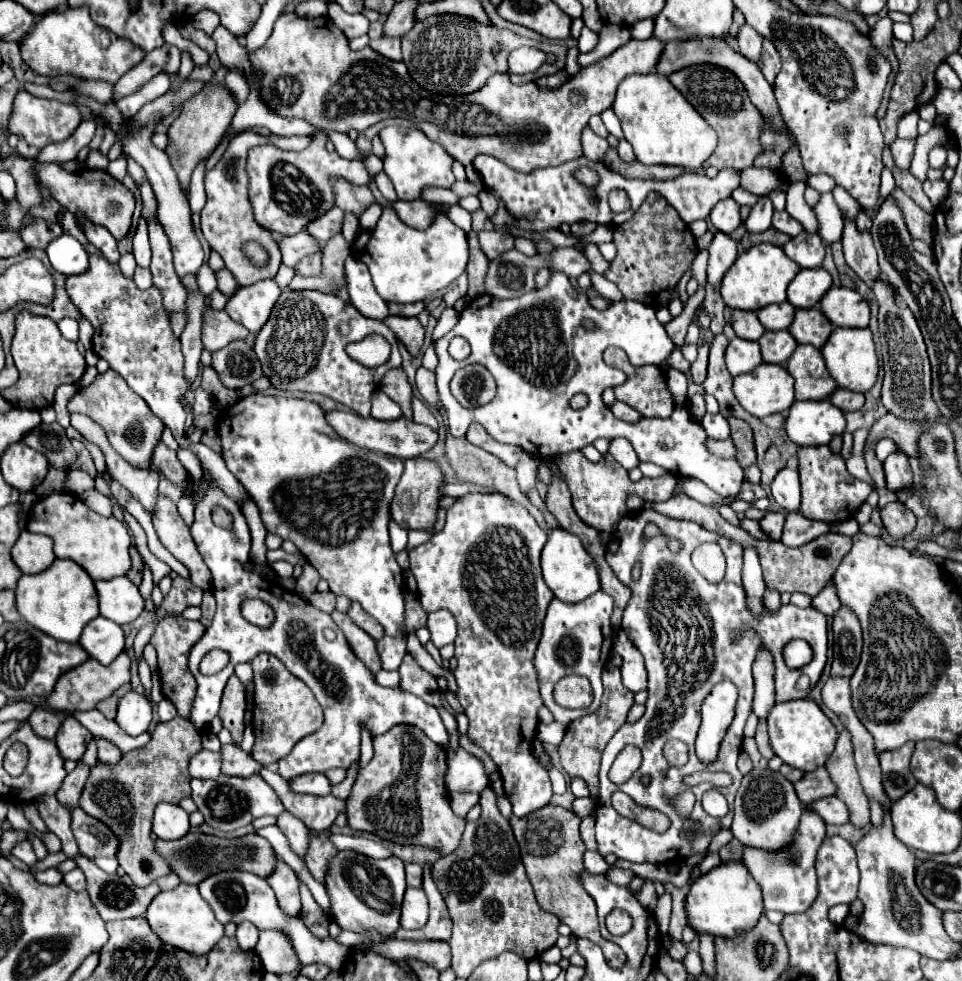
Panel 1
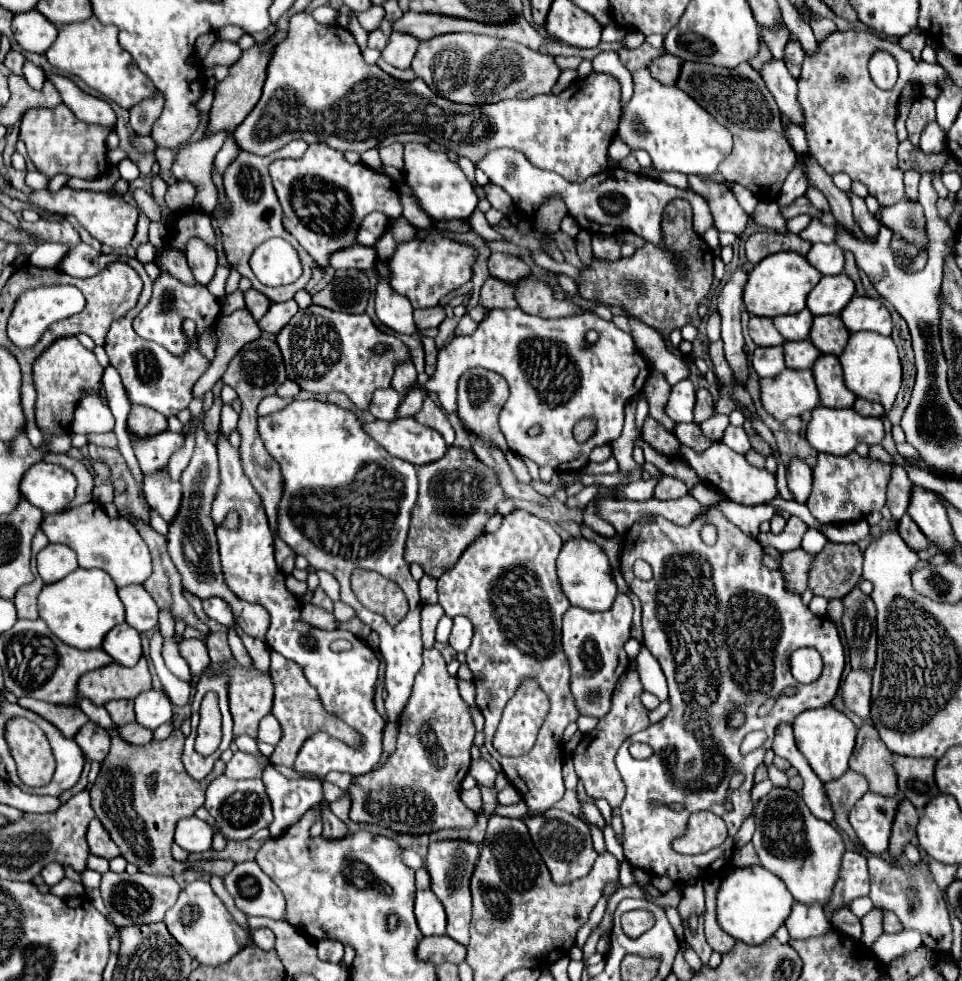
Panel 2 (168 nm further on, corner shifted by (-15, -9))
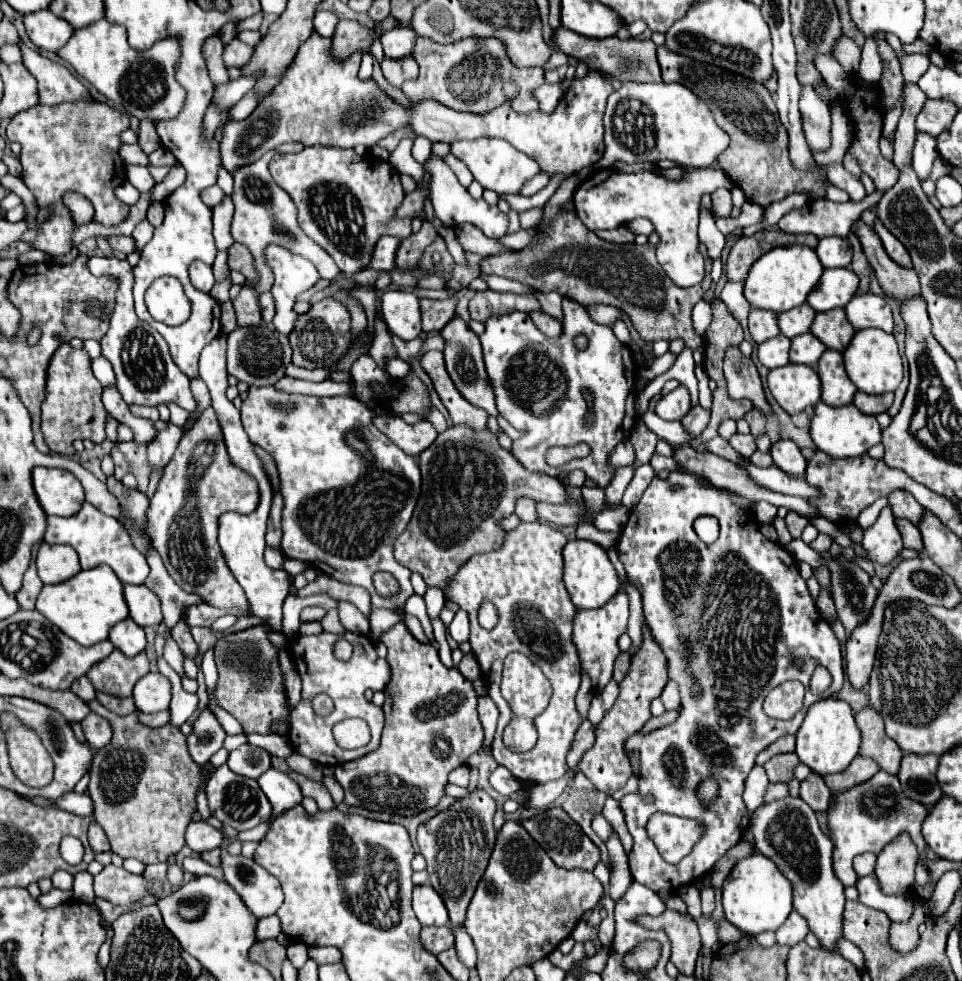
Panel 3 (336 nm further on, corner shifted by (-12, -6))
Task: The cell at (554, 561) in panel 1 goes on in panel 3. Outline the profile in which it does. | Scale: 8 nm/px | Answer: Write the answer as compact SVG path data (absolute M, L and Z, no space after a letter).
M580 539L568 541L564 547L564 583L578 609L598 609L606 605L606 601L612 599L616 591L620 591L618 575L608 559L608 553L600 545Z

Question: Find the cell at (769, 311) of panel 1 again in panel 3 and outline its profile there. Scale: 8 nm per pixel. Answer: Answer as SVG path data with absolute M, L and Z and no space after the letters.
M804 303L804 305L798 305L790 311L784 311L780 313L778 317L778 325L780 325L780 331L786 335L786 337L796 337L796 335L802 335L804 331L810 329L812 321L816 317L816 311Z

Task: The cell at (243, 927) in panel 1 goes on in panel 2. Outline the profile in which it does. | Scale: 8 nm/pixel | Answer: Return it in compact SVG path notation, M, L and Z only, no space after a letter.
M257 928L253 930L251 934L251 942L255 946L259 946L261 950L273 950L273 944L275 944L275 936L269 928Z

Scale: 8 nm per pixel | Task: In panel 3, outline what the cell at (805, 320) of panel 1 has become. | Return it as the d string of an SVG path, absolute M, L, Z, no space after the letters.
M832 309L832 311L824 311L818 313L810 331L828 347L834 351L844 351L850 343L850 339L854 337L856 329L850 325L850 321L846 319L844 309Z

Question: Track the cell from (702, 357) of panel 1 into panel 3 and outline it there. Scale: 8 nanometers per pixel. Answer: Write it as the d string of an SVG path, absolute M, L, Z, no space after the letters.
M698 405L698 407L694 407L694 409L682 419L682 425L684 425L684 429L686 429L690 435L698 437L698 435L706 429L708 419L710 419L710 411L706 411L706 409L702 409L702 407Z

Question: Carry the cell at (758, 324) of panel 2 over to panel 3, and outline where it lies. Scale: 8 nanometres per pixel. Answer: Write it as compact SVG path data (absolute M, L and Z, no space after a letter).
M752 309L750 317L748 317L748 329L756 343L764 343L764 341L780 335L778 313L764 311L764 309Z

